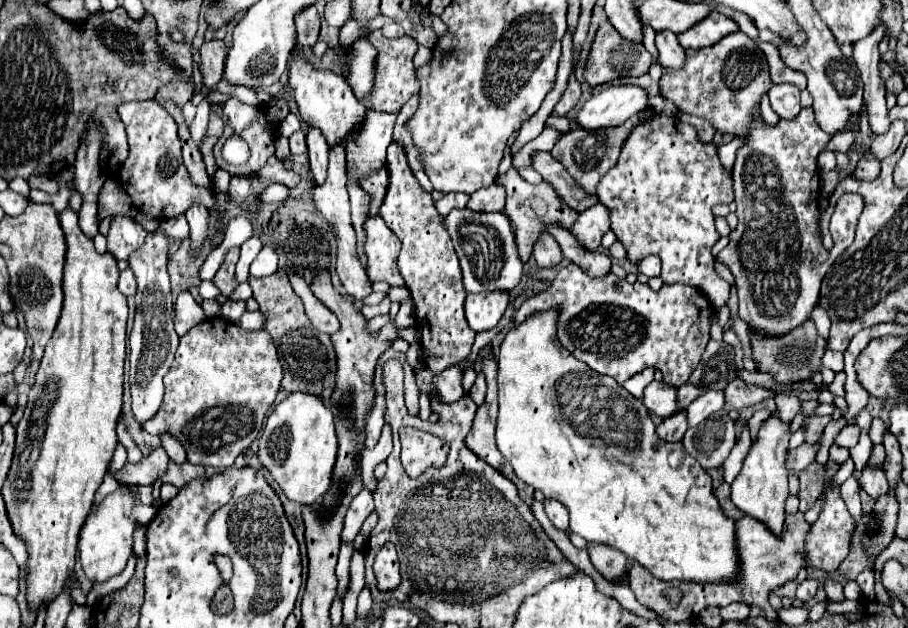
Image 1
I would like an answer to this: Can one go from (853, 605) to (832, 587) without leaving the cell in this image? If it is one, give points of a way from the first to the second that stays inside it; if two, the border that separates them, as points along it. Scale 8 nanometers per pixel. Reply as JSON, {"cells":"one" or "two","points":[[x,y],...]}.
{"cells":"two","points":[[827,599],[842,602],[846,598]]}

